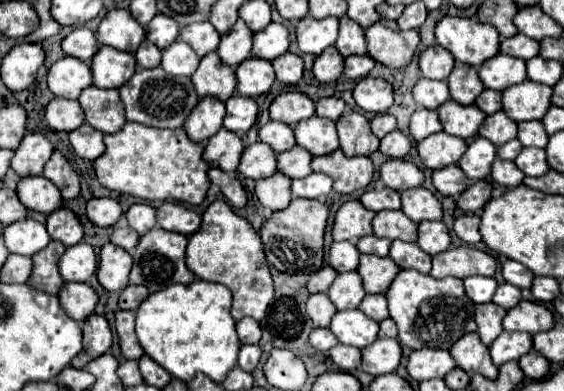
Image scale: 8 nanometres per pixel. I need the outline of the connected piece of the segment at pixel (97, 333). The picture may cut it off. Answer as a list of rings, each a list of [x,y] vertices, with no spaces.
[[[91,315],[83,321],[83,351],[71,361],[71,365],[83,369],[83,365],[107,353],[111,349],[111,341],[113,339],[107,319],[101,315]]]

